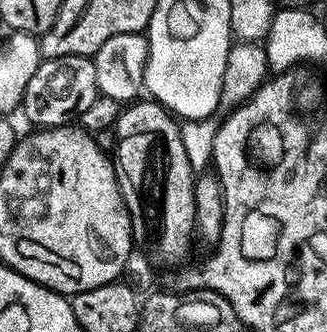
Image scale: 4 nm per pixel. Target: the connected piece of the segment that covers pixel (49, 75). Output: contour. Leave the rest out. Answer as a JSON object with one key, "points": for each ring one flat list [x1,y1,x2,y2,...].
{"points":[[87,55,54,57,43,60,36,68,30,83,26,85,22,112,36,129,67,127,90,108,100,95,96,64]]}

